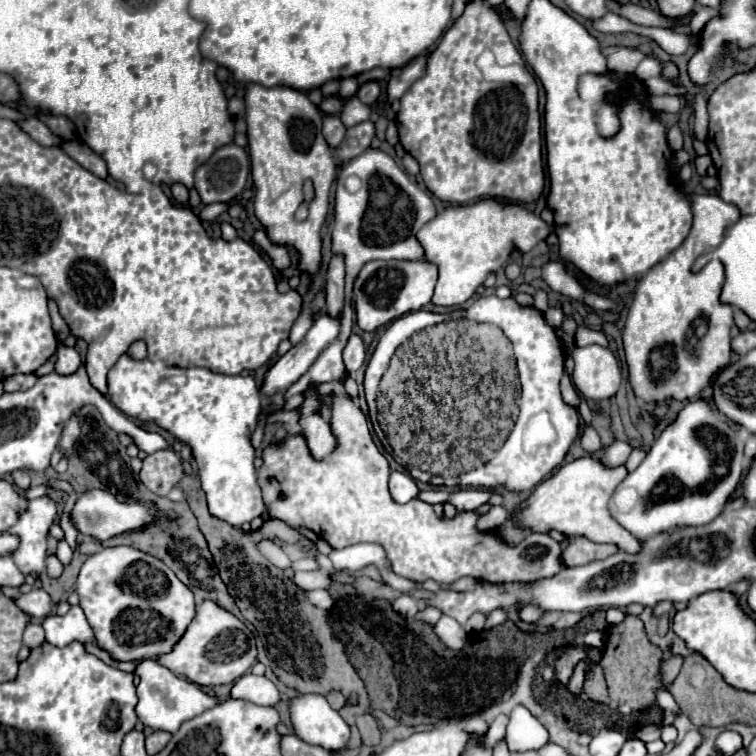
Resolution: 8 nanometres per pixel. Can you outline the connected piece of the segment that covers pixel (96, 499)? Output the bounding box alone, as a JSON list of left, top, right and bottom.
[70,489,176,543]

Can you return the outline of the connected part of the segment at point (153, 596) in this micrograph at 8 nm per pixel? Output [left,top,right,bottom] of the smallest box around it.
[76,545,196,661]

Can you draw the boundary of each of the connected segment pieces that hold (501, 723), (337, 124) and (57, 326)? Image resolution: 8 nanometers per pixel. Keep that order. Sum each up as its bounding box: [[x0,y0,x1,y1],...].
[[482,715,508,747],[322,115,346,147],[48,300,70,341]]

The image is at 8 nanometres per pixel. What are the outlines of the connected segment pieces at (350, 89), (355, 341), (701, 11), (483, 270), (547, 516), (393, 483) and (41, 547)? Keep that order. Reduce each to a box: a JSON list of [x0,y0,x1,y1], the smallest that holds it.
[[338,77,358,99],[344,335,366,373],[690,7,718,35],[416,199,554,307],[510,457,640,553],[388,471,418,503],[6,497,56,575]]

